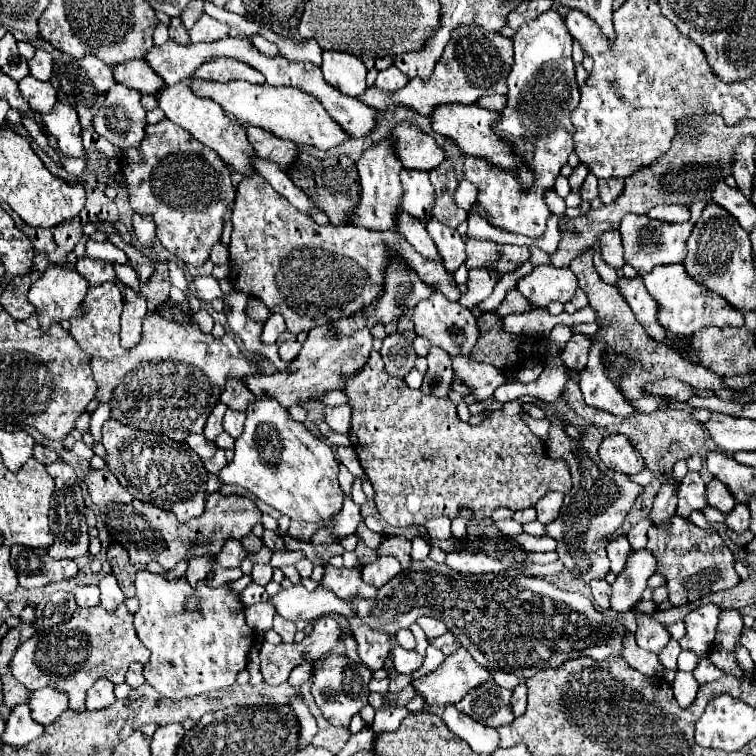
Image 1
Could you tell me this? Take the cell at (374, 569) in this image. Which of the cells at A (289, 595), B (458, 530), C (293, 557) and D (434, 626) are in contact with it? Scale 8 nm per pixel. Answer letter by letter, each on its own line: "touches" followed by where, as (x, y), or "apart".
A: touches (390, 579)
B: apart
C: apart
D: apart

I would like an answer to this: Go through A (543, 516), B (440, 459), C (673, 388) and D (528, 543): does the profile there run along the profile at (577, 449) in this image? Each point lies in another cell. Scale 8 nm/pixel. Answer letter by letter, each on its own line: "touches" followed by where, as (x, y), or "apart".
A: touches (559, 511)
B: touches (566, 464)
C: apart
D: touches (553, 540)

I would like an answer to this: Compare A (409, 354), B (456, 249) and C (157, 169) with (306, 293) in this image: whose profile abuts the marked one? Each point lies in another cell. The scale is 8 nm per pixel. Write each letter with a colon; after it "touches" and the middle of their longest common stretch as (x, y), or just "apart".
A: apart
B: touches (445, 267)
C: touches (235, 197)

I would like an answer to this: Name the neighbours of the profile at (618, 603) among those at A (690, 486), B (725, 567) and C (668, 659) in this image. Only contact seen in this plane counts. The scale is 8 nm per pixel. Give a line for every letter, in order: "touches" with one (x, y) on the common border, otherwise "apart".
A: apart
B: touches (654, 557)
C: apart

